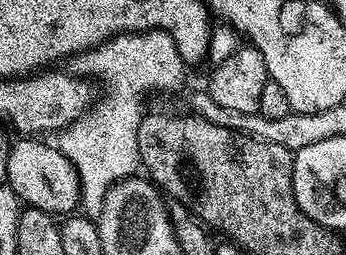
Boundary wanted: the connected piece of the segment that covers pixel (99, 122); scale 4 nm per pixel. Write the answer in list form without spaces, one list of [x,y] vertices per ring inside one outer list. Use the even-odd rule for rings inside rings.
[[[161,29],[120,33],[117,37],[103,41],[101,45],[95,45],[86,52],[77,54],[73,61],[73,72],[86,79],[95,77],[106,94],[98,102],[95,100],[78,120],[61,130],[59,137],[62,138],[57,138],[56,144],[77,167],[78,176],[83,173],[102,173],[102,189],[108,192],[123,177],[133,177],[139,172],[142,152],[138,146],[138,129],[142,125],[142,100],[145,99],[146,93],[166,93],[169,89],[176,88],[182,81],[184,62],[170,34]]]

